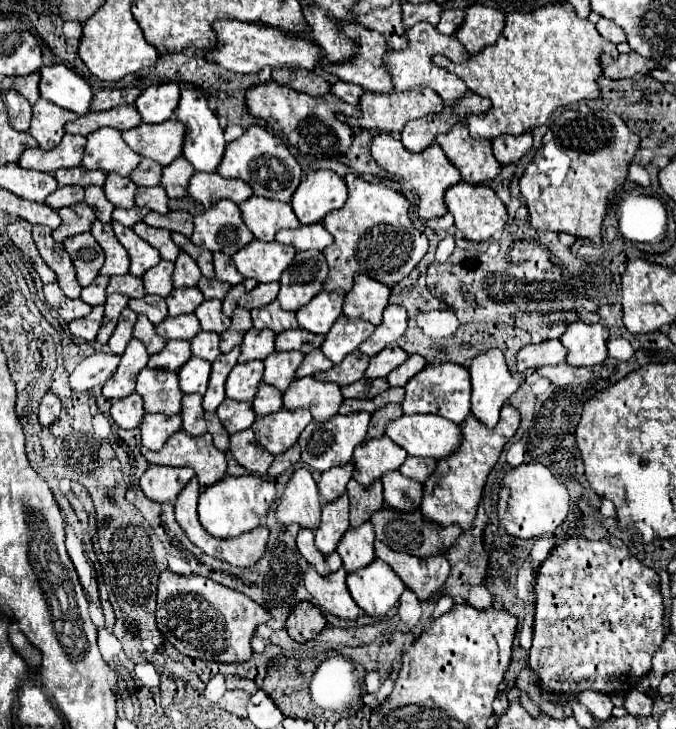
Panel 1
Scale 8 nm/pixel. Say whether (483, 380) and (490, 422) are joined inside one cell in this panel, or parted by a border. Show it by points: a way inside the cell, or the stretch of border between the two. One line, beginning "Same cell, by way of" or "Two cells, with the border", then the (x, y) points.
Same cell, by way of (486, 401)

